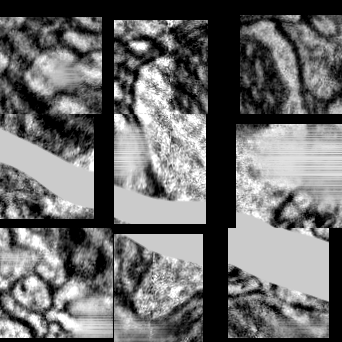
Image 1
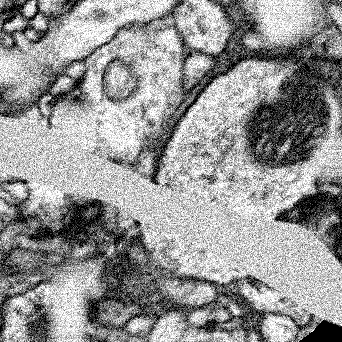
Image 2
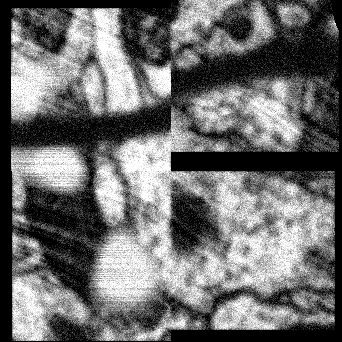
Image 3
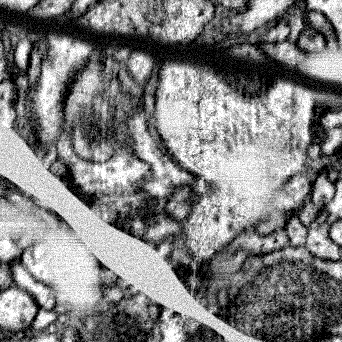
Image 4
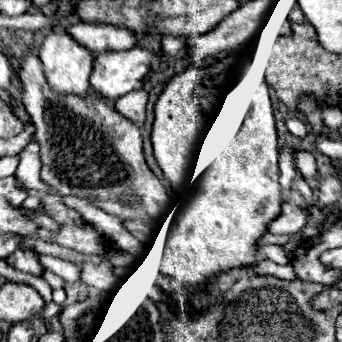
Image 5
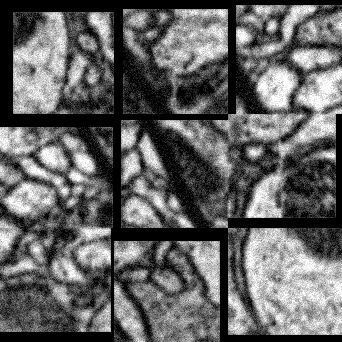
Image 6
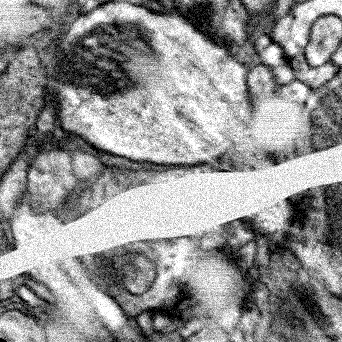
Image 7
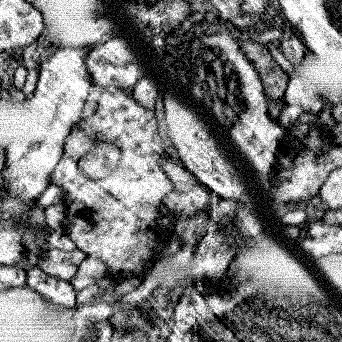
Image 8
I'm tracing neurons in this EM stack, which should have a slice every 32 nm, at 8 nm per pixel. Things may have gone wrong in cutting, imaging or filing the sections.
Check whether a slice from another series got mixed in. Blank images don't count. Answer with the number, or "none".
3

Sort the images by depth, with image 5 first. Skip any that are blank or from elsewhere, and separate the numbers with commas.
5, 6, 1, 4, 7, 8, 2

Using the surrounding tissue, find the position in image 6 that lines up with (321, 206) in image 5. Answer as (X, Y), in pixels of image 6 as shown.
(95, 107)

